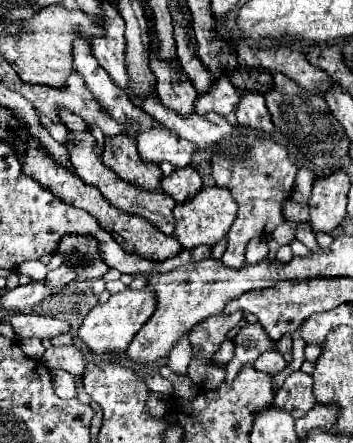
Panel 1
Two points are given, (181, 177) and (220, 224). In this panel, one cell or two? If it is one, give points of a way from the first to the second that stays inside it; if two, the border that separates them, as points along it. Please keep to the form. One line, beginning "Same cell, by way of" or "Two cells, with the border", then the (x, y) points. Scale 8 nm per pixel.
Two cells, with the border (177, 203), (186, 202), (186, 200), (191, 200), (192, 198), (194, 198), (194, 196), (196, 196), (196, 194), (203, 188), (203, 185)

